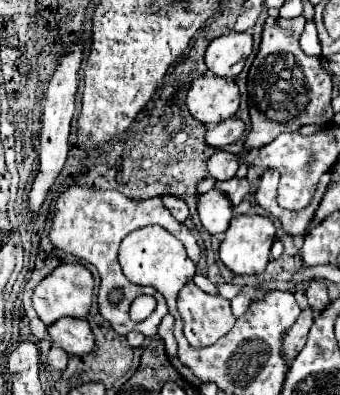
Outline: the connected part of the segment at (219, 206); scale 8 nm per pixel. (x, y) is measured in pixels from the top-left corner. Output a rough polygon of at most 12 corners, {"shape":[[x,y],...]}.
{"shape":[[211,189],[199,197],[203,229],[223,233],[233,217],[225,193]]}

